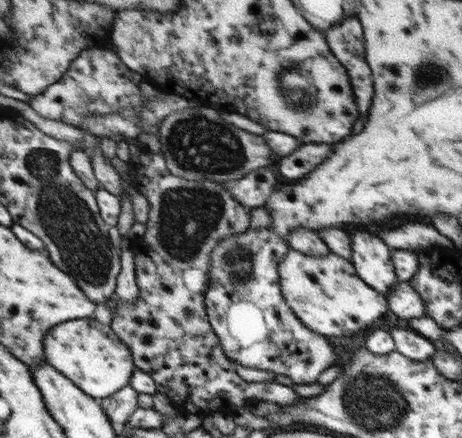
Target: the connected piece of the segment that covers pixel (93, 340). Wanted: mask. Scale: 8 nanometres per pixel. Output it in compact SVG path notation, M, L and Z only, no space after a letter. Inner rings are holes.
M94 317L59 323L45 336L47 362L73 380L85 395L97 400L108 398L128 385L135 369L131 352L113 332L107 325L95 321Z

